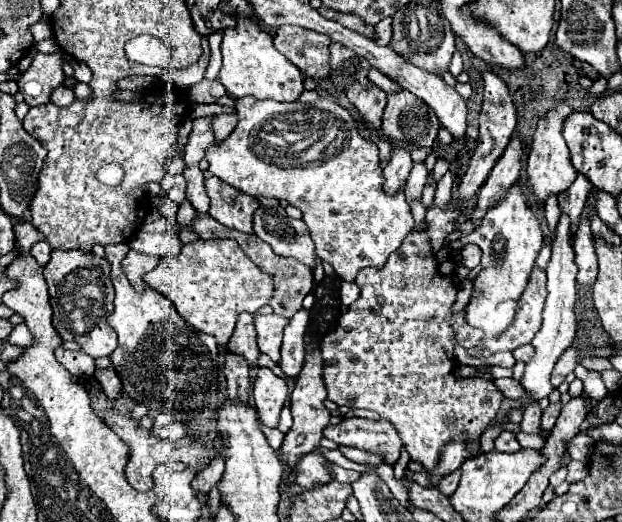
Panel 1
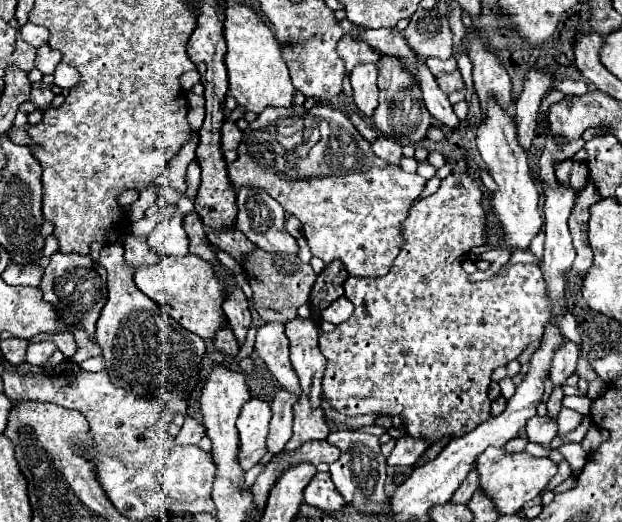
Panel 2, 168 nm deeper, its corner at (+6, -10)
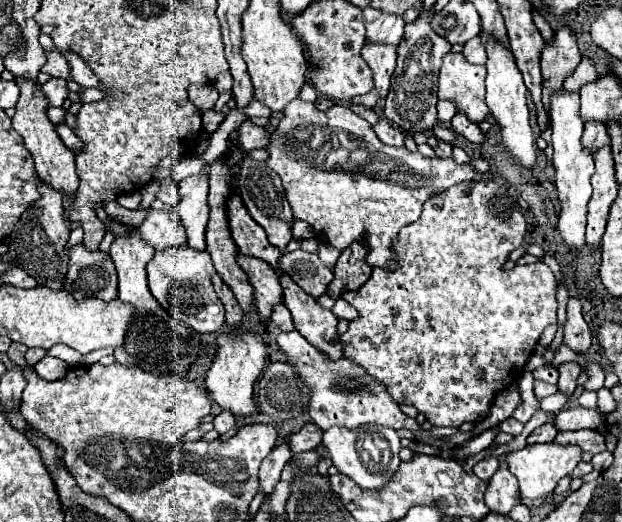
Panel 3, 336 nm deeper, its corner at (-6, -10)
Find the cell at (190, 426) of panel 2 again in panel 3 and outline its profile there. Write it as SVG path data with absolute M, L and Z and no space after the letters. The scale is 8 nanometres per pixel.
M224 410L224 412L220 412L220 414L214 418L214 428L216 428L220 434L228 432L228 430L234 428L234 426L236 426L236 420L234 420L234 414L230 414L230 410Z

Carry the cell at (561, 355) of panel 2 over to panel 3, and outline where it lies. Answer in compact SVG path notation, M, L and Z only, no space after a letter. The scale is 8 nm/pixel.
M568 296L566 304L566 322L564 322L564 344L570 346L576 354L584 354L590 348L592 334L588 324L582 318L582 306L580 300L574 296Z

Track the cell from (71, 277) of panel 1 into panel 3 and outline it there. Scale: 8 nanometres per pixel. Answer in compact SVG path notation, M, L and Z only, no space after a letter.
M84 244L72 246L68 250L70 264L66 276L66 290L88 290L90 296L100 296L100 300L110 302L118 296L118 278L110 254L100 250L86 250Z

